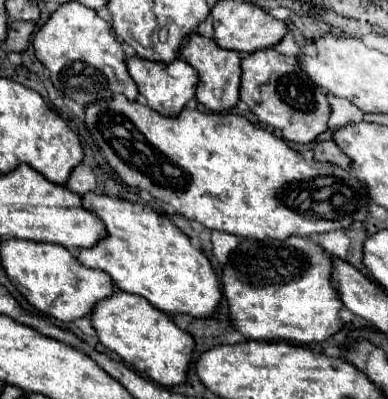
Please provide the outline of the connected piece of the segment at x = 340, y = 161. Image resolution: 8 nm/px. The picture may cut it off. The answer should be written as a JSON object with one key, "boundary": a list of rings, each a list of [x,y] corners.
{"boundary":[[[332,140],[330,142],[318,142],[314,146],[314,158],[320,162],[330,162],[330,164],[342,166],[342,168],[350,166],[348,156],[344,152],[340,152],[340,148]]]}

